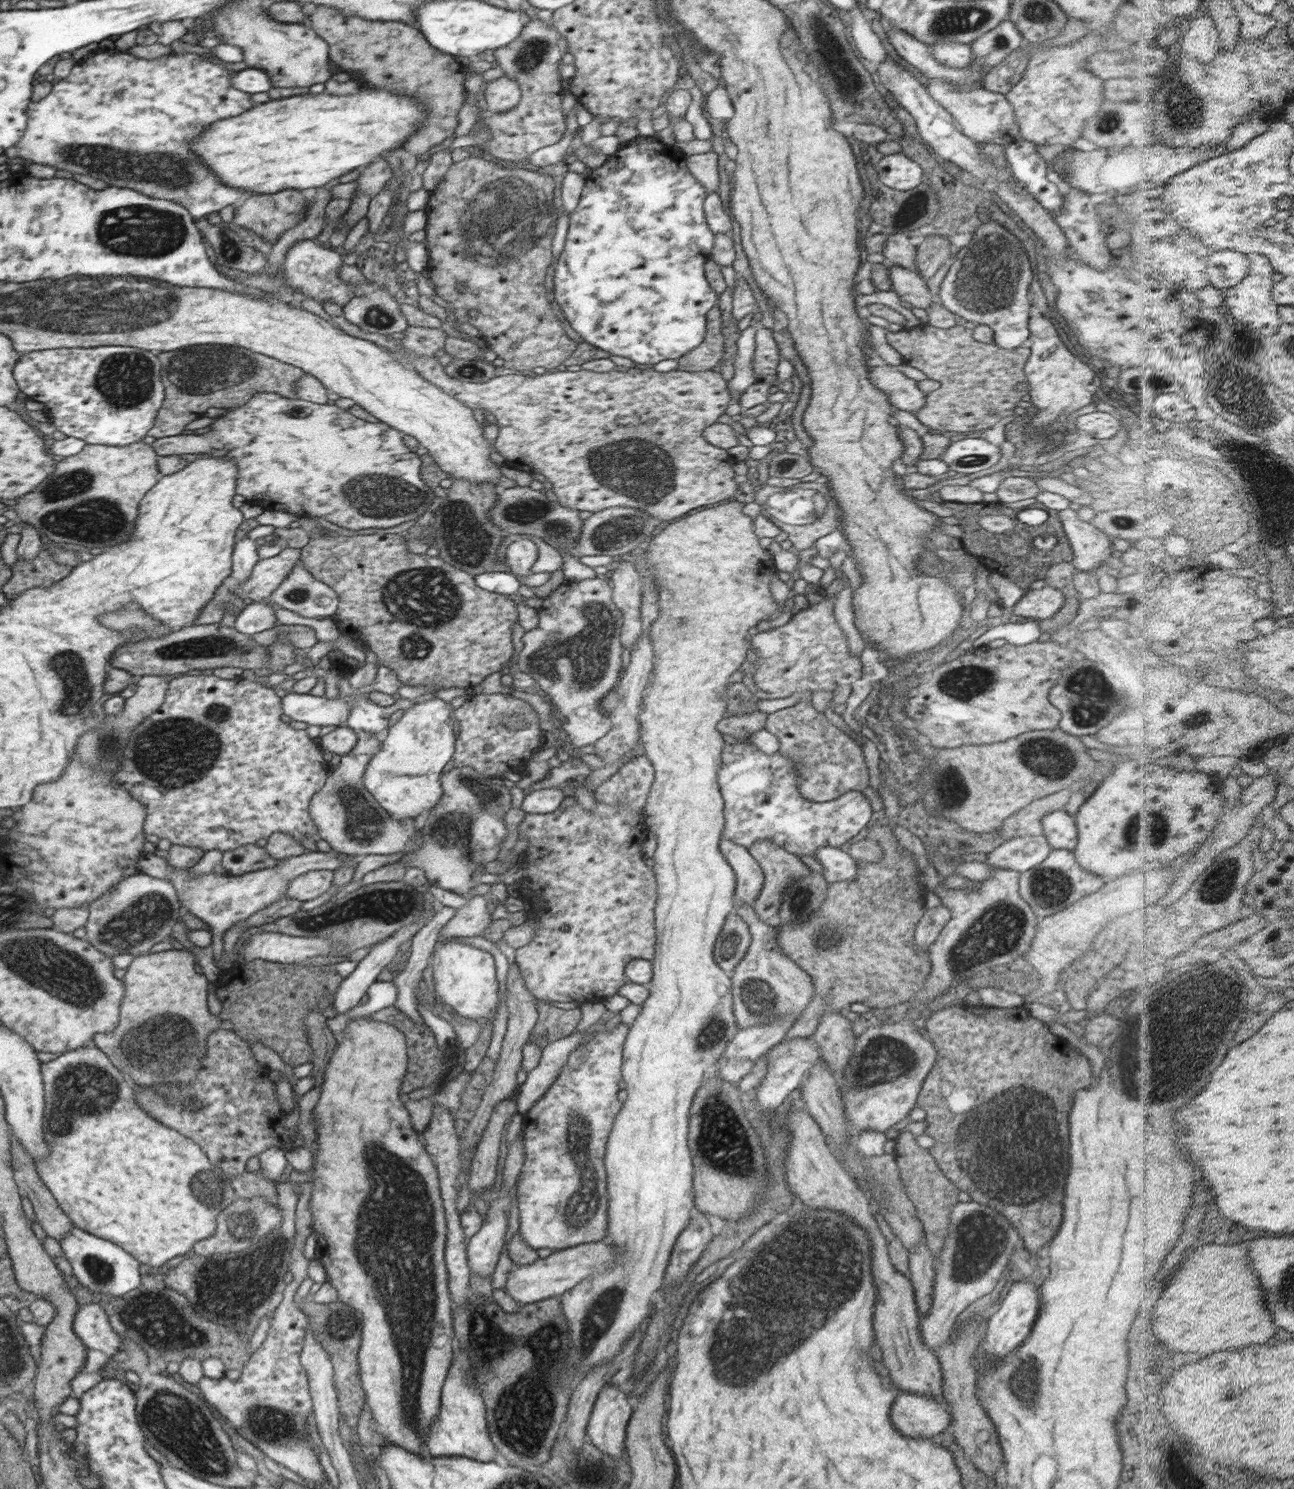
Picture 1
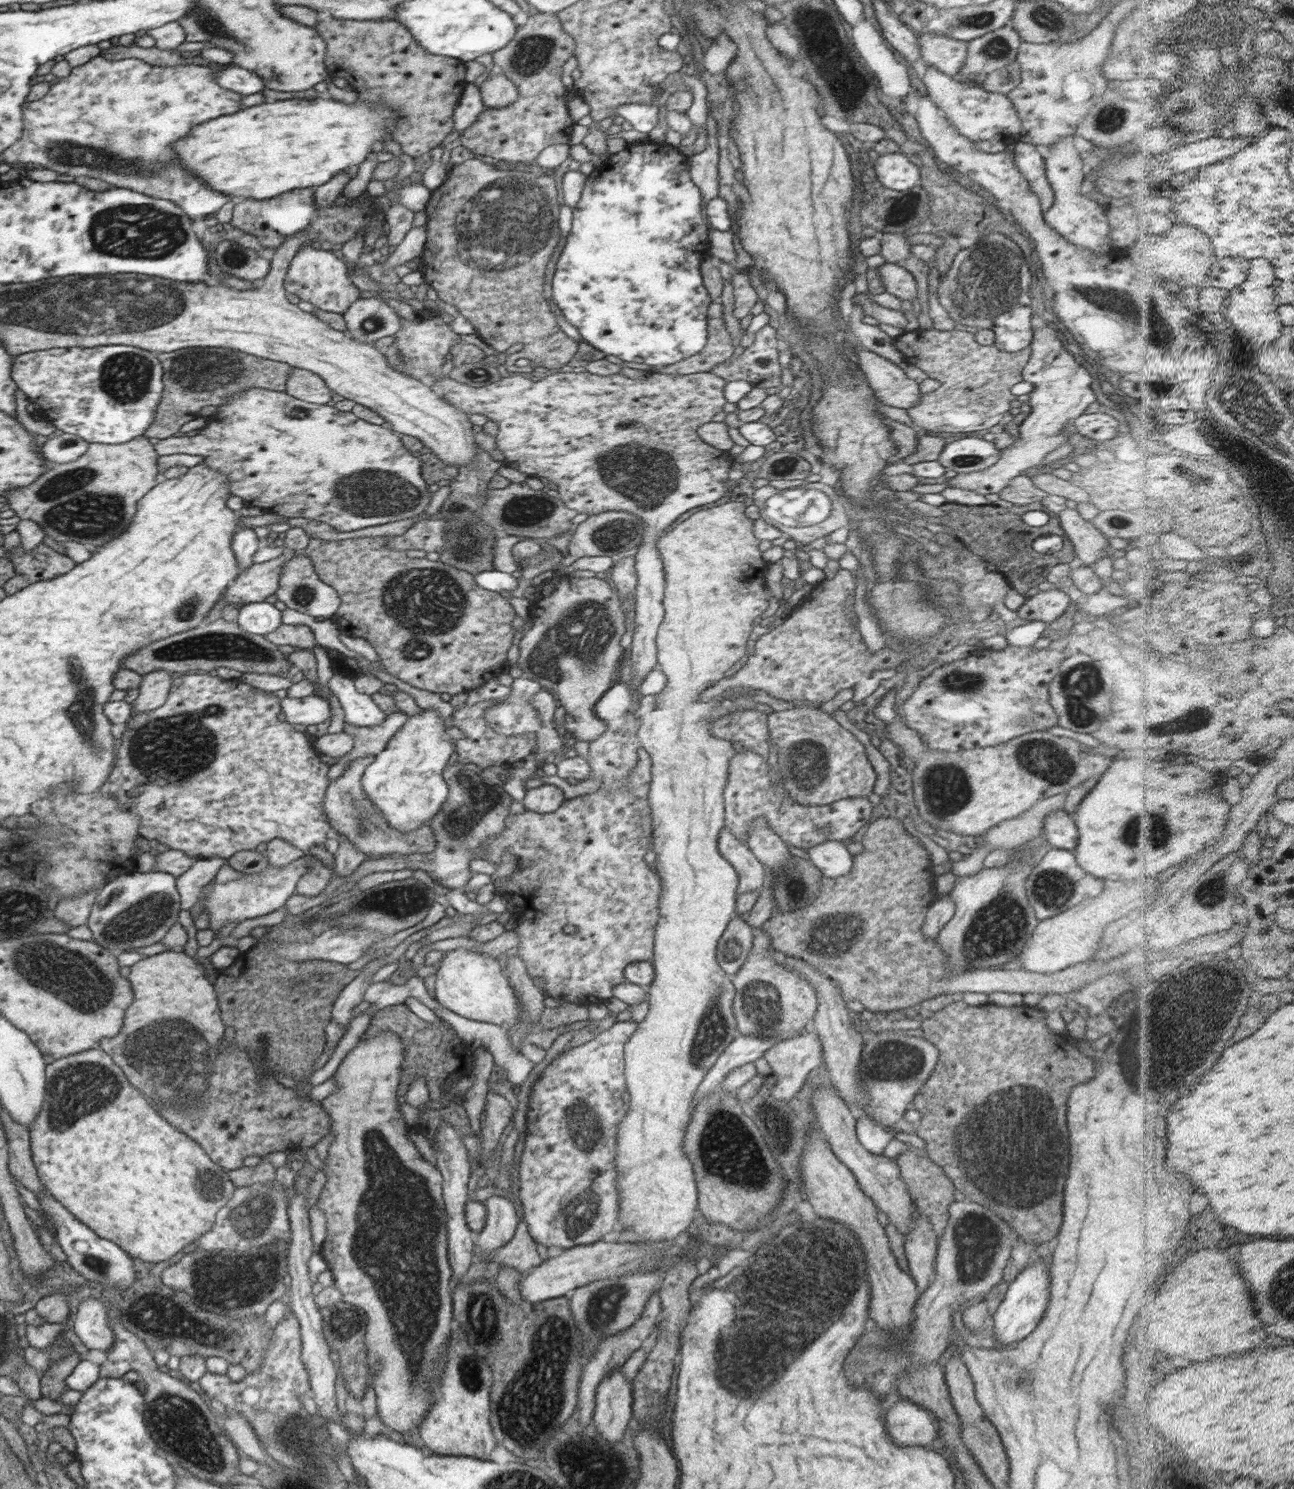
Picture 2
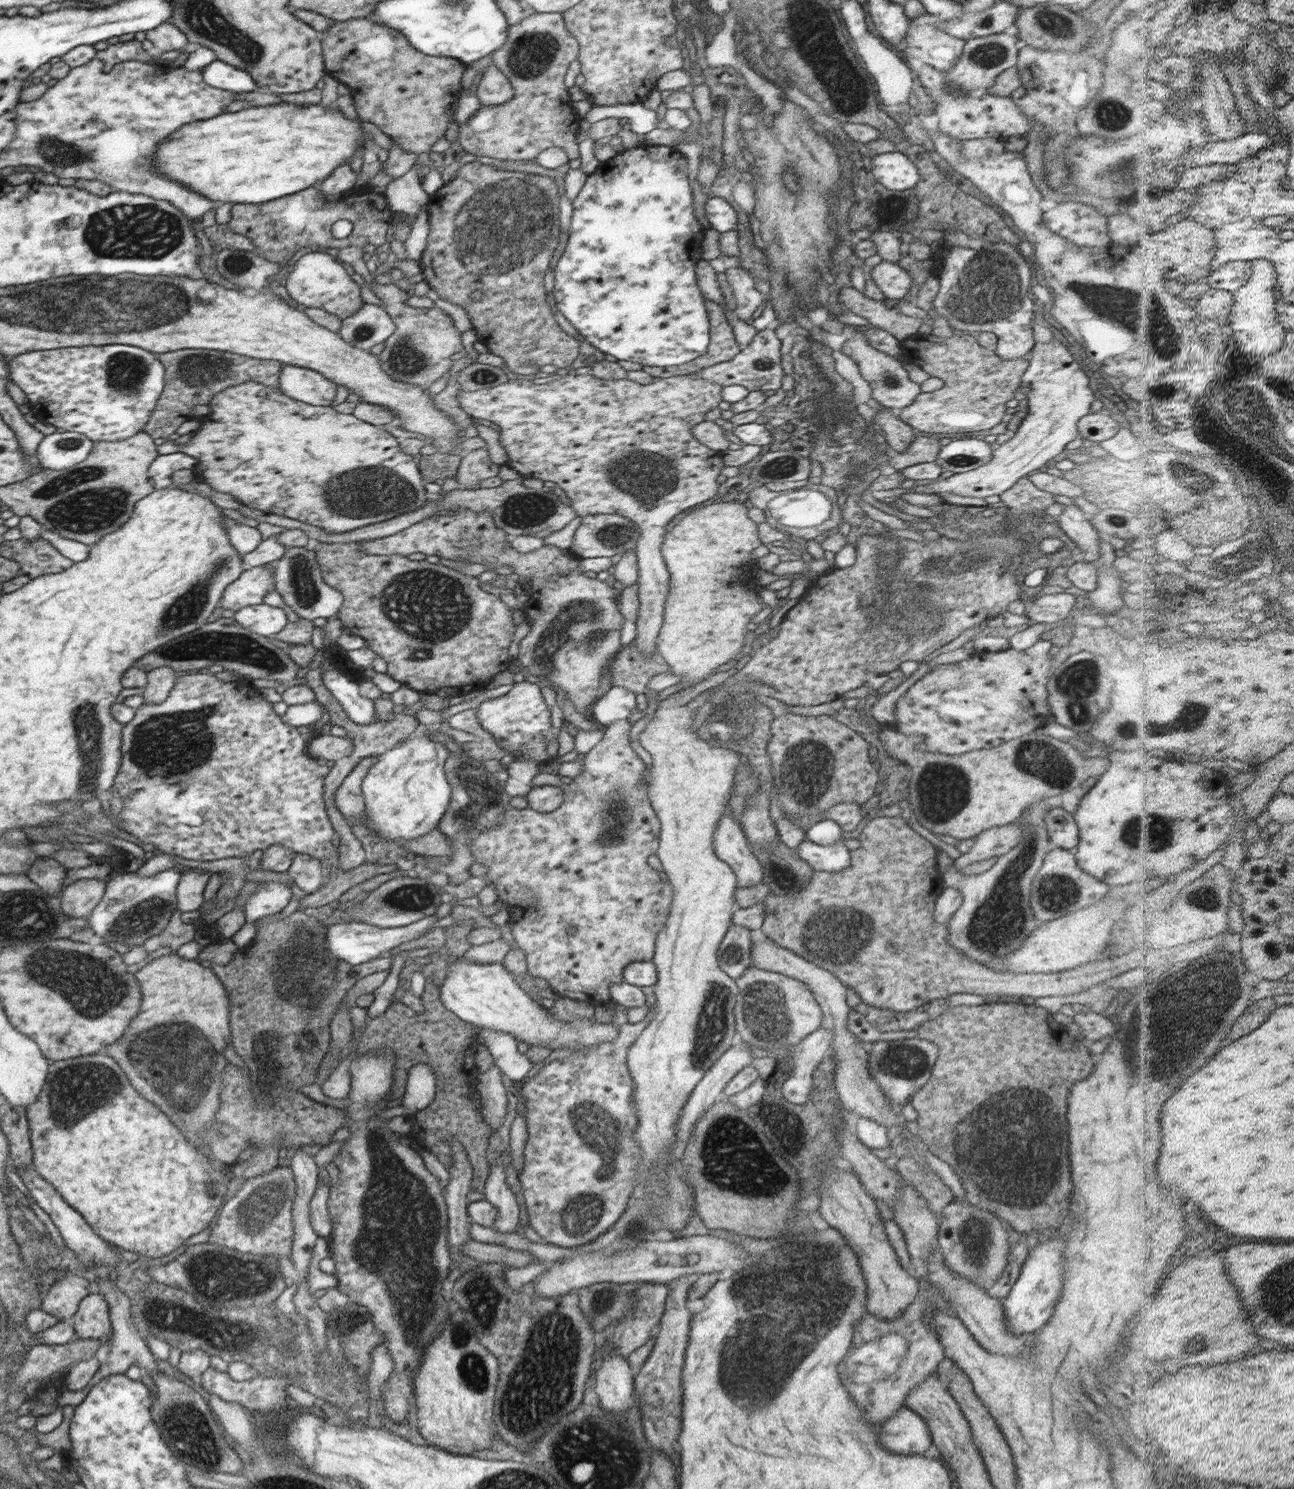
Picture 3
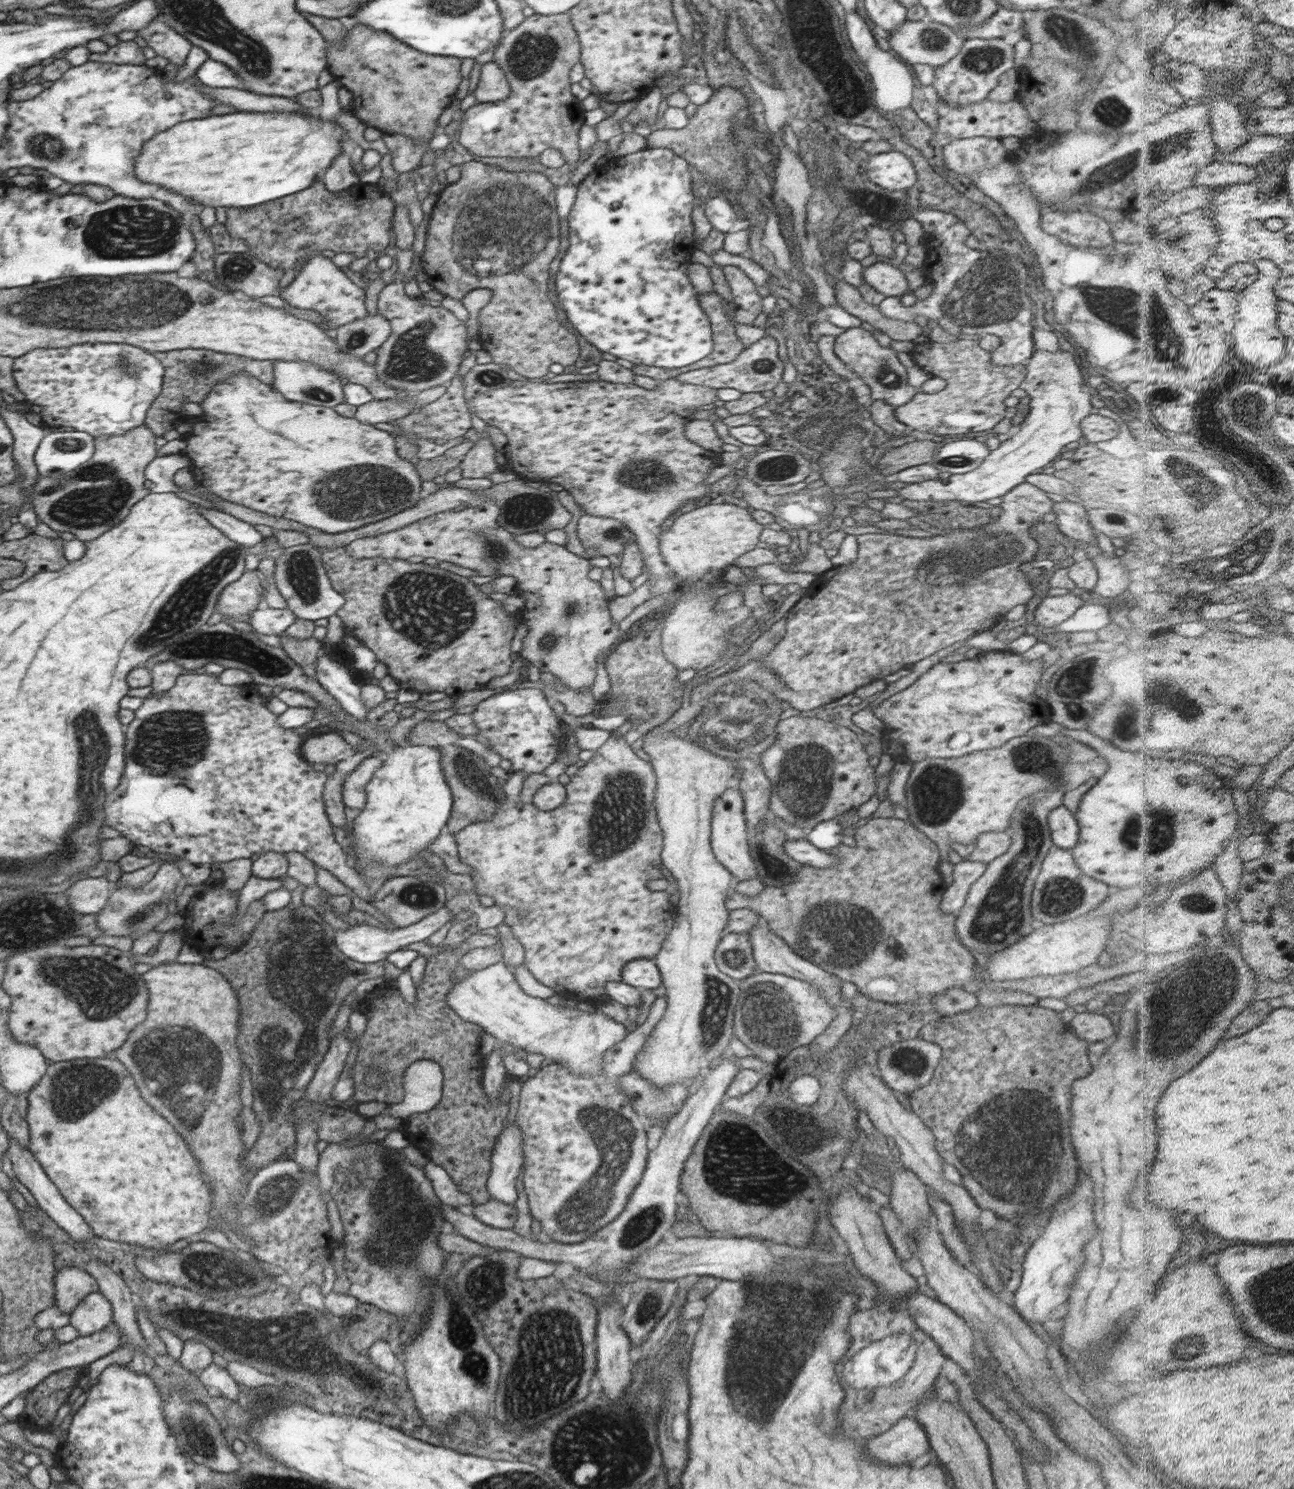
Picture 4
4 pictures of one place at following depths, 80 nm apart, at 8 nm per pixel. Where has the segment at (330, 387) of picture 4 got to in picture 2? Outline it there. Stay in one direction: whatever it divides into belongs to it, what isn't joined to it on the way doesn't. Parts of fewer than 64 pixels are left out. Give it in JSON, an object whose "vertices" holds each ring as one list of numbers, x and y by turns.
{"vertices":[[296,367,291,370,285,385,285,392,290,396,312,404,327,405,334,396,322,378]]}

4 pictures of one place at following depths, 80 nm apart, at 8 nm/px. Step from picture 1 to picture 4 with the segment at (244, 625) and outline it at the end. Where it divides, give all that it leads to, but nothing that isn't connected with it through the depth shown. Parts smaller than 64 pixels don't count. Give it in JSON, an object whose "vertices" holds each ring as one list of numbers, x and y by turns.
{"vertices":[[261,605,249,616,246,627,256,634,280,635,296,622,297,616,288,608,274,609]]}

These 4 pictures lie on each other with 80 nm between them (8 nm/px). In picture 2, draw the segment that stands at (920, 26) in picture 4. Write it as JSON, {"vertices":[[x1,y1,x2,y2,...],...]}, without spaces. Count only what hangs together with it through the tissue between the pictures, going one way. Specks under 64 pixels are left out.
{"vertices":[[917,34,922,58,948,77,959,74,968,56,968,43,944,34]]}

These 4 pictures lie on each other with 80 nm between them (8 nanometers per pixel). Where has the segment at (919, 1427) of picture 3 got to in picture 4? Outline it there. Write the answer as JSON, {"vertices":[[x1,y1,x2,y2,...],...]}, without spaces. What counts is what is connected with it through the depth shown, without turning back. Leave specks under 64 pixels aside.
{"vertices":[[907,1416,901,1417,890,1430,872,1437,866,1452,876,1462,908,1464,931,1450,925,1430,920,1423]]}

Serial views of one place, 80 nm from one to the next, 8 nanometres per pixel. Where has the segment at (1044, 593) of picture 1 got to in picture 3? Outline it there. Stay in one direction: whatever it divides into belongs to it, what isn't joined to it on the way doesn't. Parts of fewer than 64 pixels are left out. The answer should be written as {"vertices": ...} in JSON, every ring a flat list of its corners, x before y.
{"vertices":[[1073,591,1063,594,1039,594,1033,603,1028,604,1025,614,1032,622,1052,624,1066,618,1075,608,1076,597]]}

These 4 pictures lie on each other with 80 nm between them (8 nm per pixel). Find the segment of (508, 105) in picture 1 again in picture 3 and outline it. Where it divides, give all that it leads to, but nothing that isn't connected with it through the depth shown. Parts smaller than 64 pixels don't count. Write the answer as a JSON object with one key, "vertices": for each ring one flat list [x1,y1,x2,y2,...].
{"vertices":[[488,66,482,81,479,82,476,95,483,106,506,104,514,98,514,89,508,78,495,66]]}

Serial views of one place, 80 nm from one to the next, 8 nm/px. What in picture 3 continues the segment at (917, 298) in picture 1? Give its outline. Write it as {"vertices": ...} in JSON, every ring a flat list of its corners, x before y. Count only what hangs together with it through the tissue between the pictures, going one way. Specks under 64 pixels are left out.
{"vertices":[[882,261,867,269,867,273,885,294,886,299,899,300,909,293,910,275,896,263]]}

